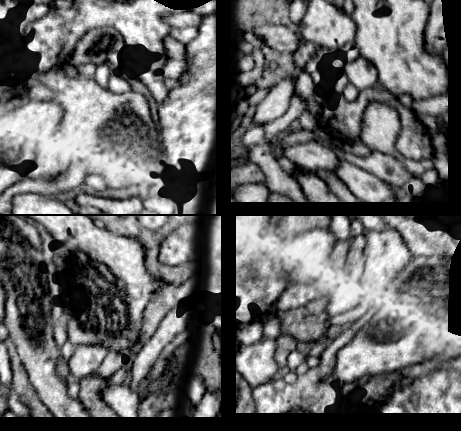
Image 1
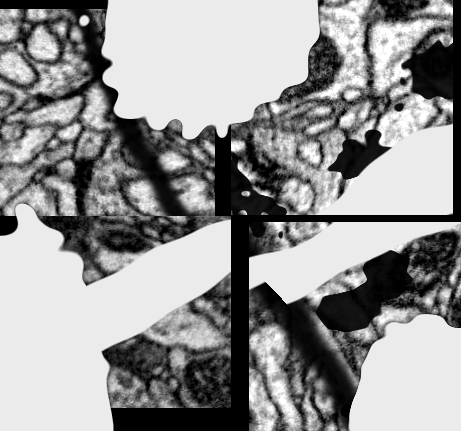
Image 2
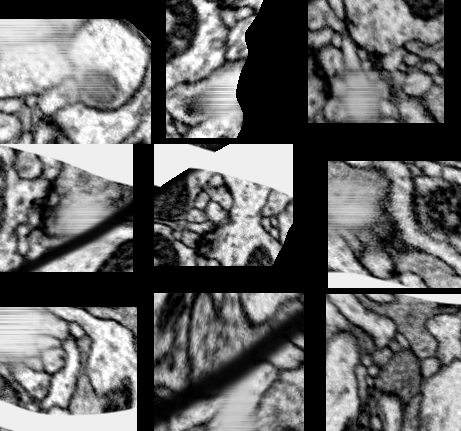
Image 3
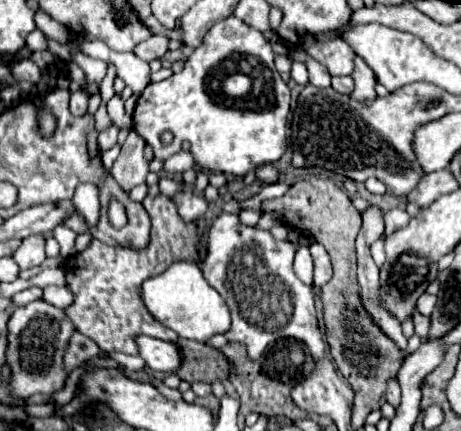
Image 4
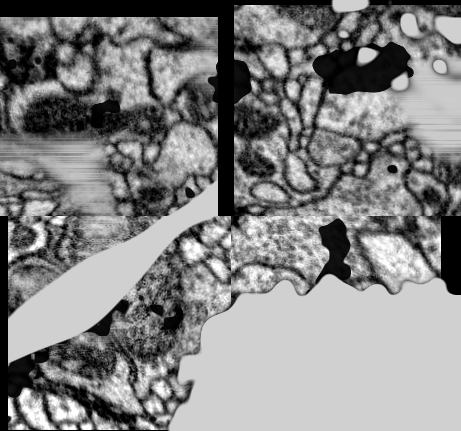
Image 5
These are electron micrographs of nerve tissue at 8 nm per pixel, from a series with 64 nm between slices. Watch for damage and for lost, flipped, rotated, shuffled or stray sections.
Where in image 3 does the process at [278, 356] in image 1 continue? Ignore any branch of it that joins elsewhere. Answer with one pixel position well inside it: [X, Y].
[379, 358]

